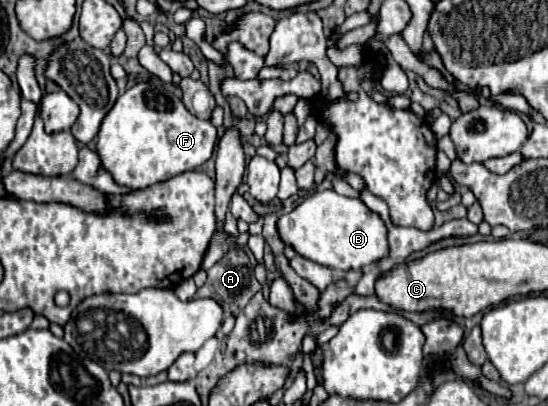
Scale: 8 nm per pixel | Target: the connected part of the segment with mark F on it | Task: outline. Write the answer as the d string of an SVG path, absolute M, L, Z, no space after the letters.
M146 82L134 84L118 96L114 108L102 120L96 152L116 184L136 190L196 170L212 156L216 142L218 130L210 120L196 118L178 96Z

